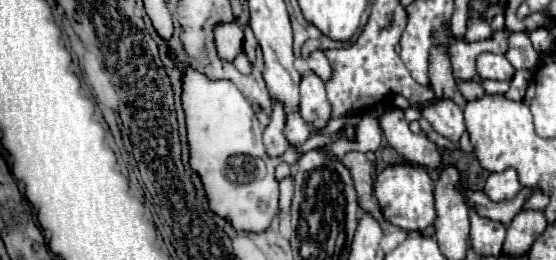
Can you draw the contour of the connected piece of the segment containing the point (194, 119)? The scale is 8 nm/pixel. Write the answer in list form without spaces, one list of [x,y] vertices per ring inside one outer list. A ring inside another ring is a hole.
[[[177,66],[181,70],[181,106],[185,112],[187,144],[189,144],[189,164],[193,172],[203,182],[205,198],[209,208],[231,222],[237,232],[265,232],[271,226],[275,212],[279,210],[279,182],[275,178],[277,158],[271,158],[265,152],[263,128],[251,108],[251,102],[237,90],[229,80],[211,80],[193,66]]]

